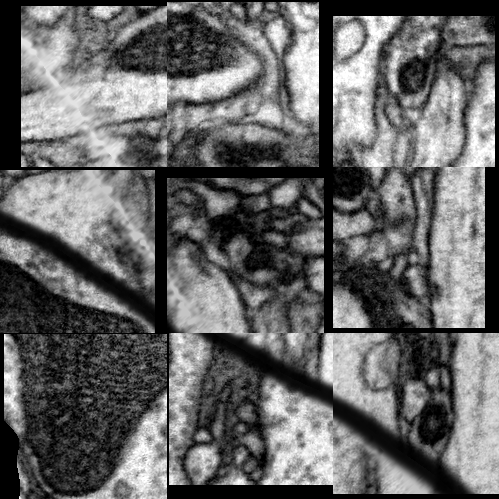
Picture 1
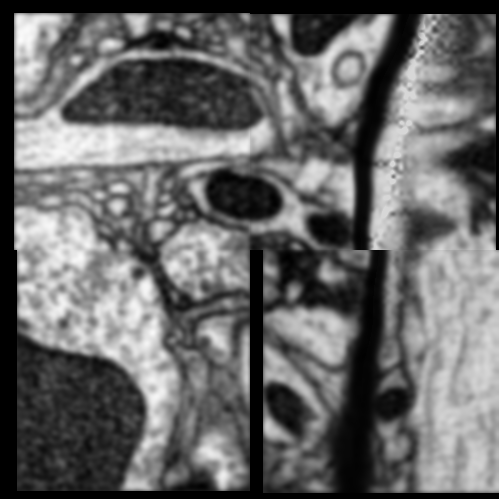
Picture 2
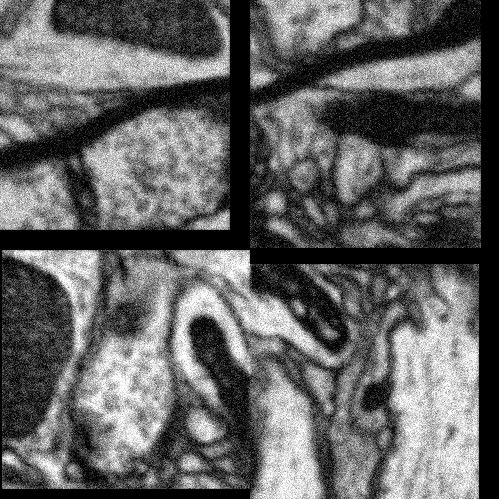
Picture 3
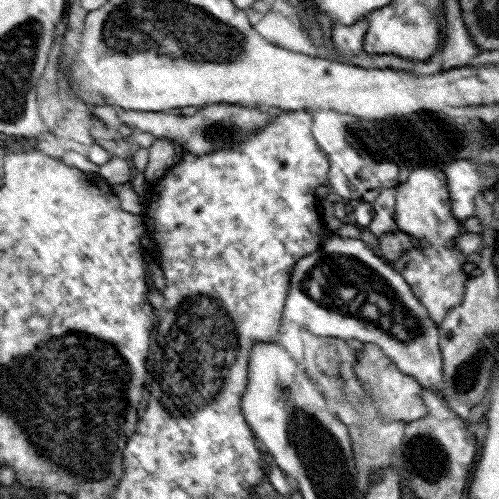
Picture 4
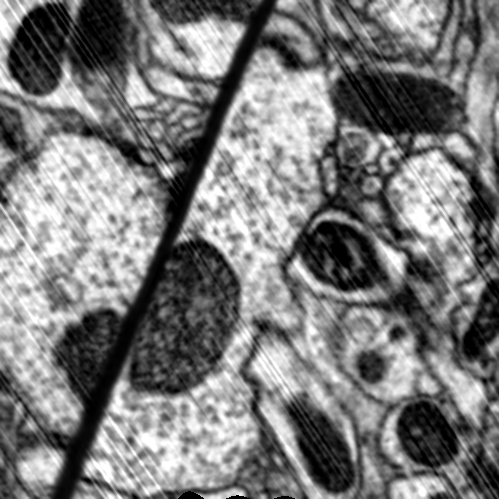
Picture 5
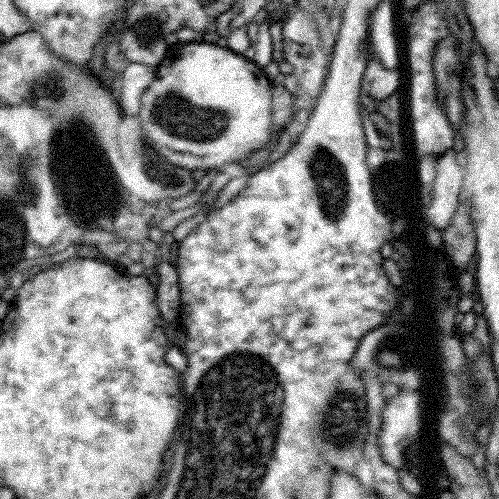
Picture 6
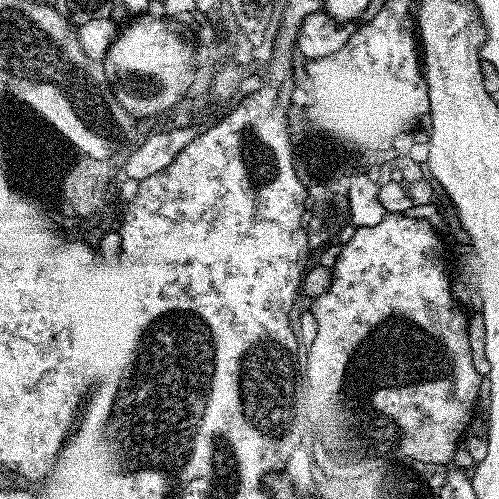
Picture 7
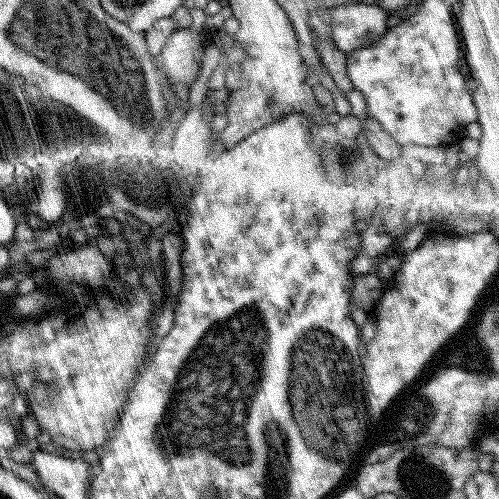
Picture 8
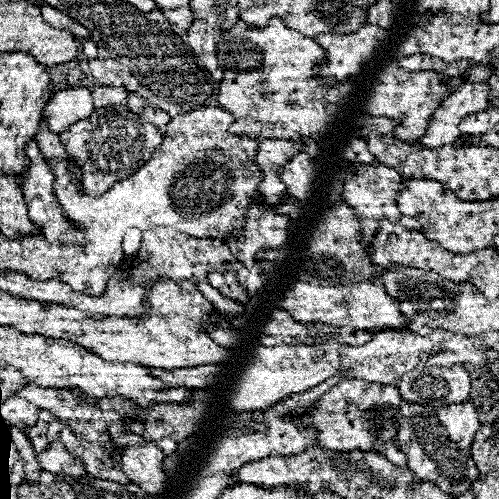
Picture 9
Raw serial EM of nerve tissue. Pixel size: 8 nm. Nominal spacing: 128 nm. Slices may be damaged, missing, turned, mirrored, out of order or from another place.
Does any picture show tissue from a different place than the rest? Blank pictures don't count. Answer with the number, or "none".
9

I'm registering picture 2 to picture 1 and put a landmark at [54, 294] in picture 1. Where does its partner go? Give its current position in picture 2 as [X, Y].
[31, 338]

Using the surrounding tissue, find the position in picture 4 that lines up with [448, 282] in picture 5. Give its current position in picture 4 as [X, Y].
[443, 306]

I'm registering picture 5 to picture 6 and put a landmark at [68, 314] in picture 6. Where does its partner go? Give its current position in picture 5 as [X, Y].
[72, 201]

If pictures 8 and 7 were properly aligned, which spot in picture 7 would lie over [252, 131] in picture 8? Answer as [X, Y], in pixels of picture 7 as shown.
[213, 136]

